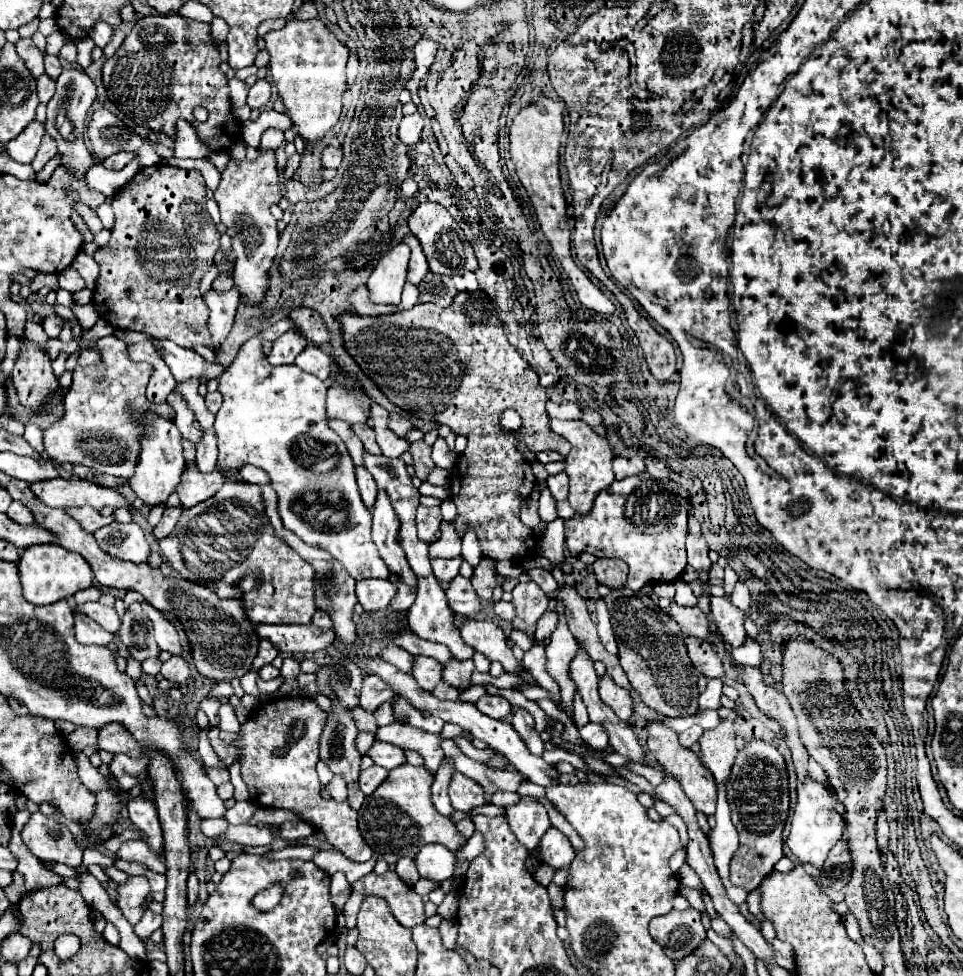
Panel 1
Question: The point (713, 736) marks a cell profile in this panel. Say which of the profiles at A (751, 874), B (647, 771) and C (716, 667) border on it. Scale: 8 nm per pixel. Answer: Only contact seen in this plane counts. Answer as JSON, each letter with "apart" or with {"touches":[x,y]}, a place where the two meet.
{"A":{"touches":[733,764]},"B":"apart","C":"apart"}

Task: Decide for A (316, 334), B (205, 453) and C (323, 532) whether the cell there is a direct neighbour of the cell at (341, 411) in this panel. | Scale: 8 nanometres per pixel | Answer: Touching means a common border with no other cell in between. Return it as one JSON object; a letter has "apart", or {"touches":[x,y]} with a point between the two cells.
{"A":"apart","B":"apart","C":{"touches":[325,403]}}

